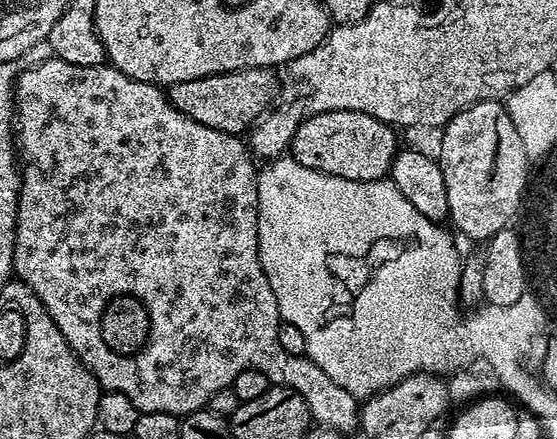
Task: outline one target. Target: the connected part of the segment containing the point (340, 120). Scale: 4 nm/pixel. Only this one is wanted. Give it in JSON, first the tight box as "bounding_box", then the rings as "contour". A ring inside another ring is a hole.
{"bounding_box":[289,110,399,180],"contour":[[[355,110],[320,112],[309,116],[299,130],[295,130],[289,152],[295,162],[328,176],[344,180],[383,180],[389,176],[389,167],[399,151],[396,134],[390,125],[371,118],[371,114]]]}

